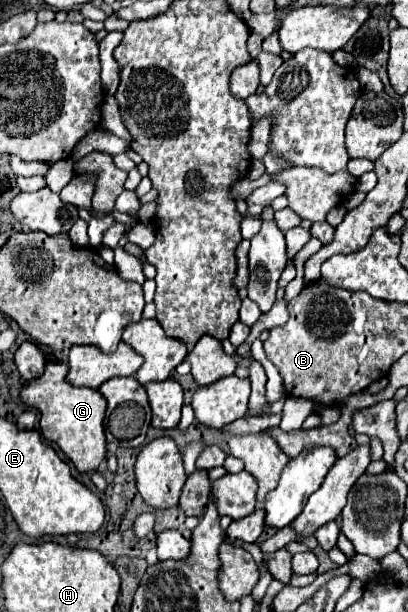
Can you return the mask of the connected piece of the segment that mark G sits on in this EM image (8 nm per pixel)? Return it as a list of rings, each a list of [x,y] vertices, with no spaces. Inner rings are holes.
[[[48,360],[44,374],[30,380],[20,388],[20,400],[42,412],[40,430],[46,440],[52,440],[60,450],[74,462],[80,472],[98,470],[100,462],[106,458],[106,436],[104,436],[104,414],[106,402],[98,390],[78,388],[66,382],[68,366],[58,360]]]

